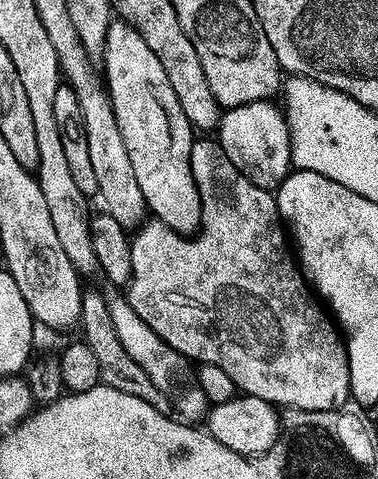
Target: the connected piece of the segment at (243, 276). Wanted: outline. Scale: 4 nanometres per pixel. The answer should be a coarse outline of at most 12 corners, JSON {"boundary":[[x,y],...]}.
{"boundary":[[194,139],[196,234],[149,218],[128,307],[282,409],[349,352],[276,195]]}

